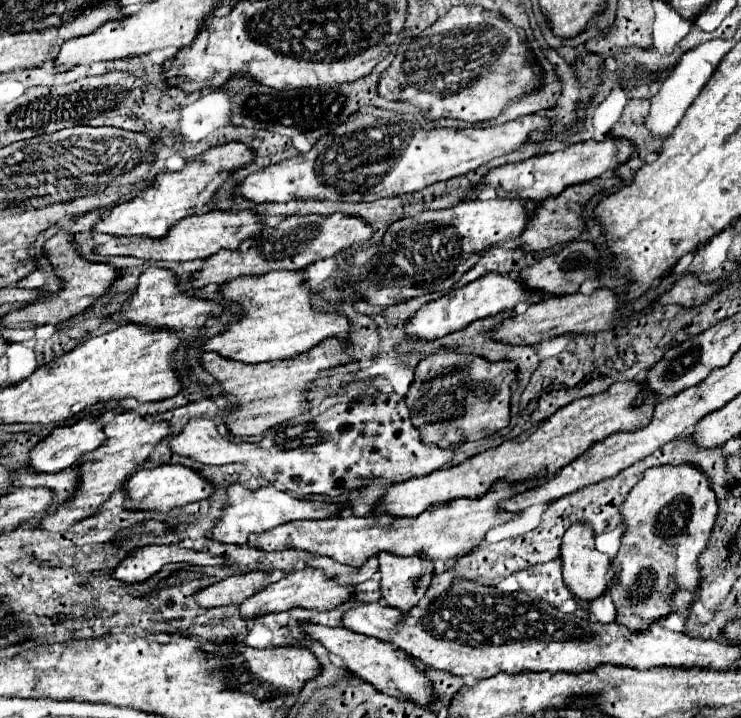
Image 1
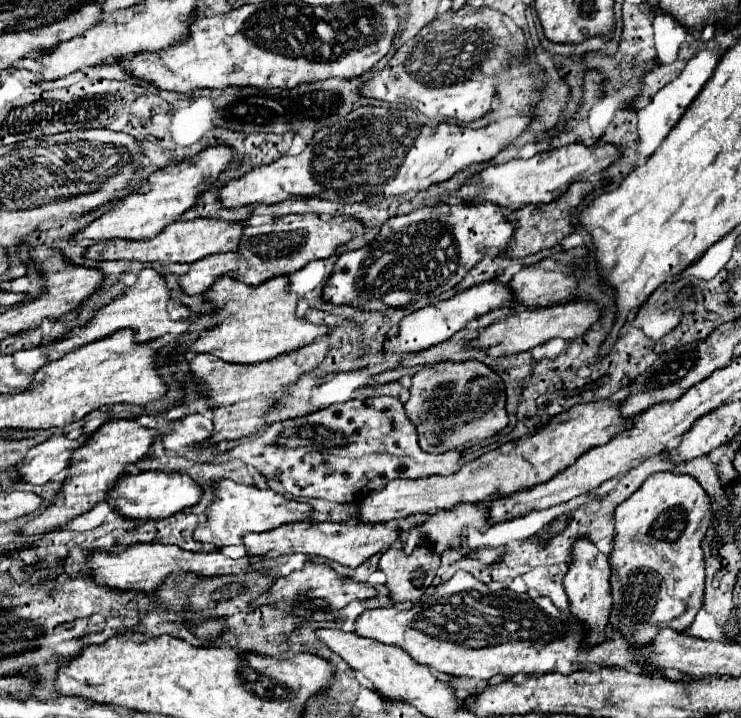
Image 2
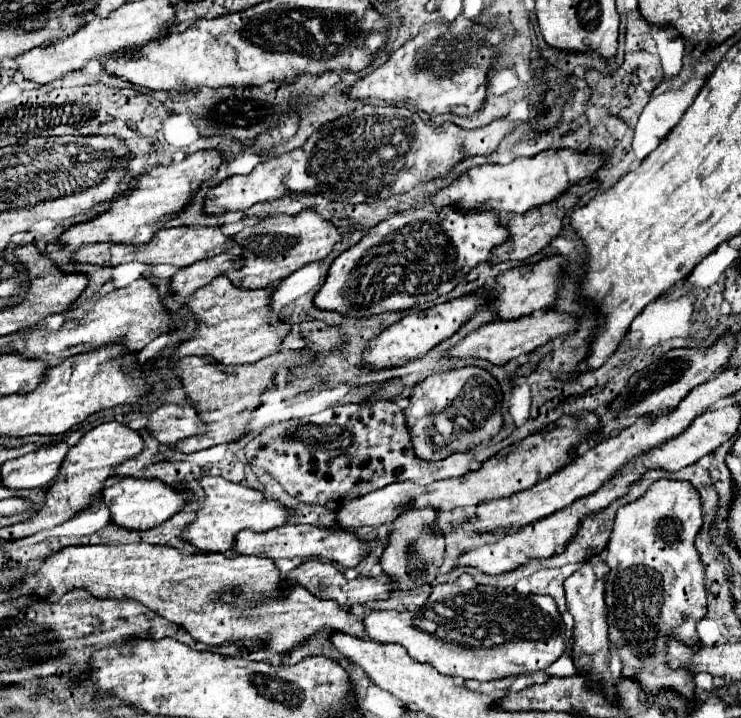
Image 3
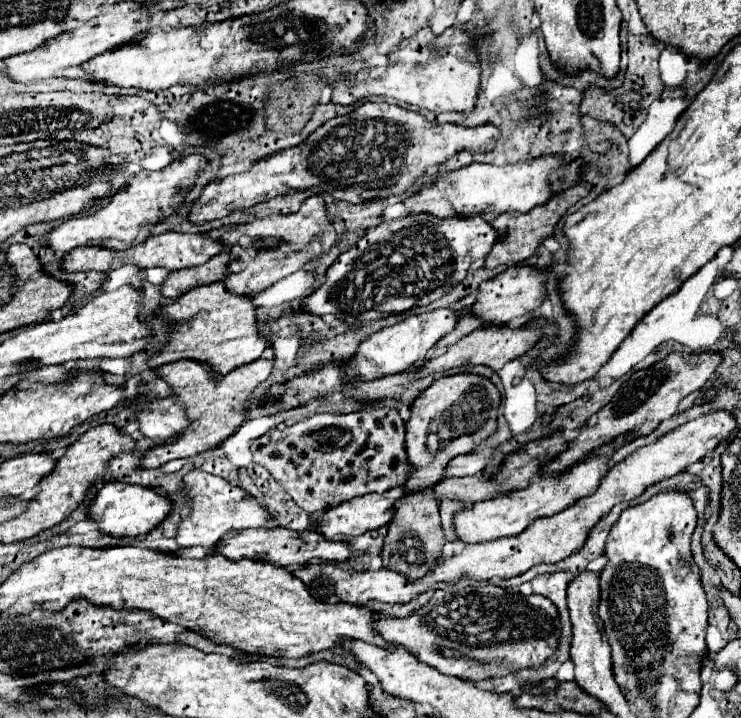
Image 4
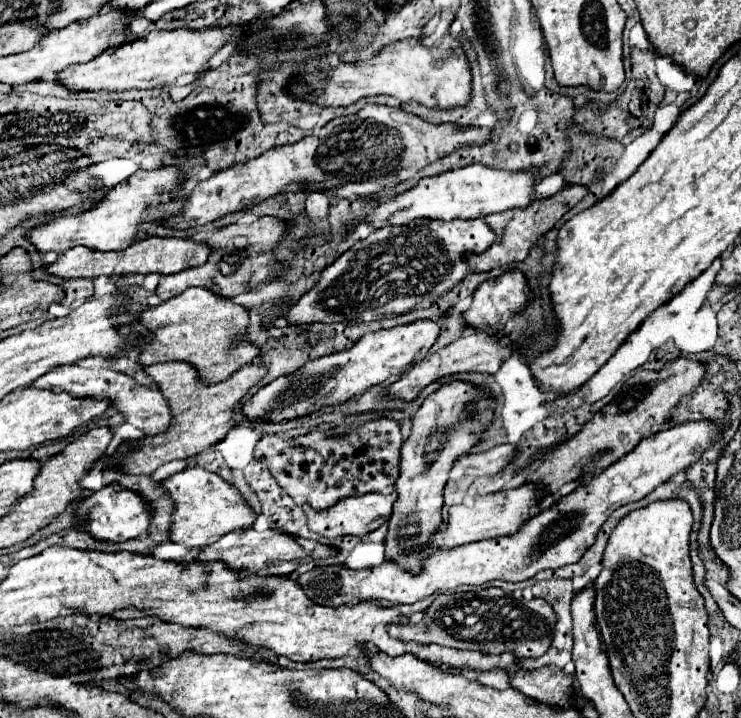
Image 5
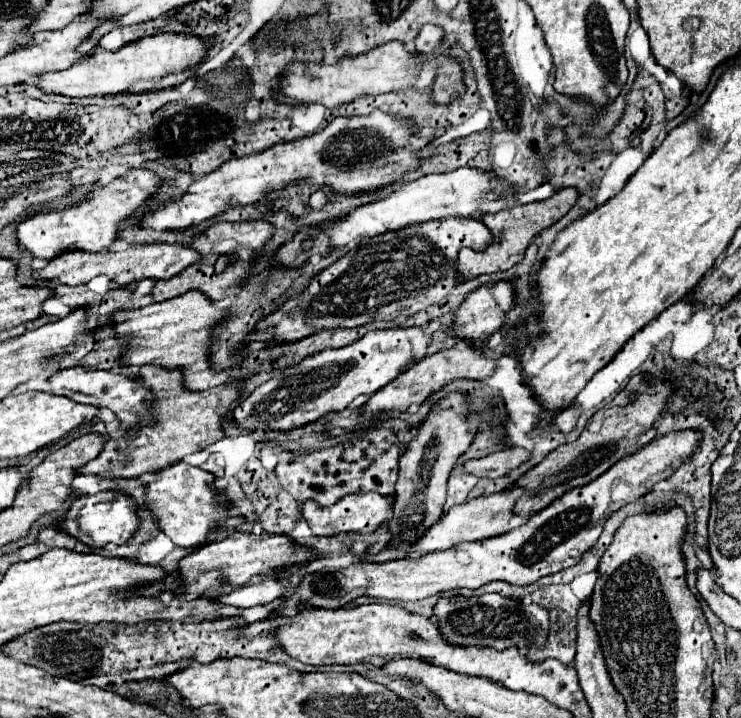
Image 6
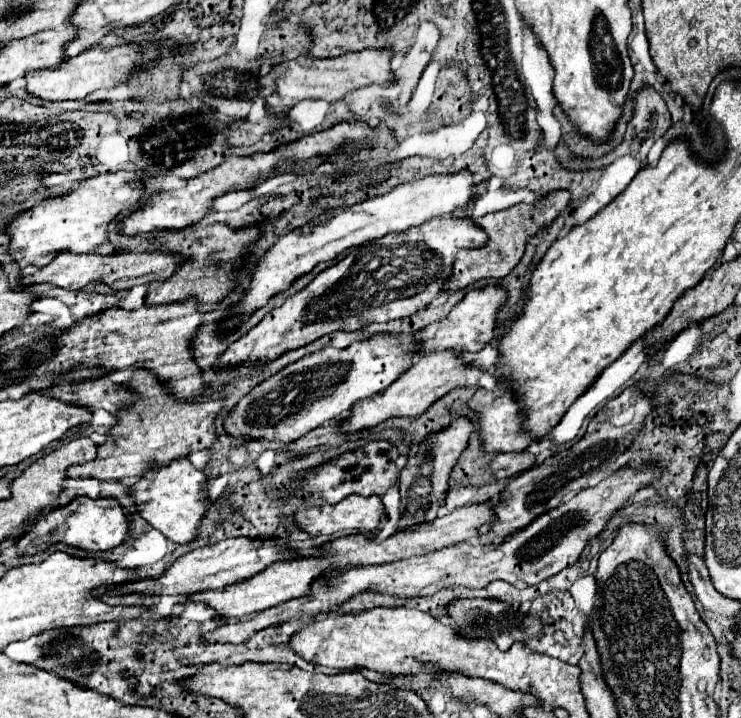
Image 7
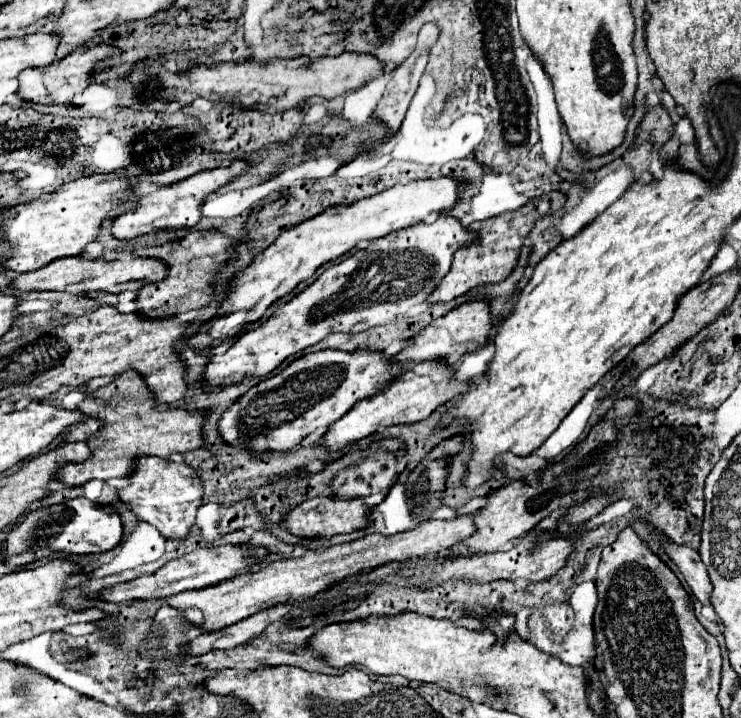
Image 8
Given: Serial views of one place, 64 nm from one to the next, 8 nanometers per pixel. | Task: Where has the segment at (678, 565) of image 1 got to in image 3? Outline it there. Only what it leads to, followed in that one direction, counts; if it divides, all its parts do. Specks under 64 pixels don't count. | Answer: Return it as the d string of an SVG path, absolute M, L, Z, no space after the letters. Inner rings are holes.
M660 478L650 484L644 496L624 504L616 512L614 530L608 540L608 558L610 574L606 580L606 604L608 604L608 626L610 642L618 648L622 658L622 676L640 680L648 692L658 692L660 688L672 688L678 694L684 694L686 700L694 696L692 674L684 670L672 670L664 660L664 636L674 636L684 644L698 644L696 622L706 614L706 588L704 588L704 564L694 546L694 540L702 528L704 510L698 490L690 482L678 482ZM650 568L650 570L644 570ZM684 624L684 630L674 630Z

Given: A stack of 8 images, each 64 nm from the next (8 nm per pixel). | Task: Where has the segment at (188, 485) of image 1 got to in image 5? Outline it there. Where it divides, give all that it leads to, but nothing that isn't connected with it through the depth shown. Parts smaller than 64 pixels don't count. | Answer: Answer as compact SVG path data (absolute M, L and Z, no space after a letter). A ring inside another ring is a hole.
M110 484L104 486L100 492L94 492L76 510L76 524L86 528L94 538L98 540L110 540L110 542L124 542L130 538L136 538L140 534L146 534L154 514L152 514L152 504L142 498L142 494L134 490L122 490L120 484Z

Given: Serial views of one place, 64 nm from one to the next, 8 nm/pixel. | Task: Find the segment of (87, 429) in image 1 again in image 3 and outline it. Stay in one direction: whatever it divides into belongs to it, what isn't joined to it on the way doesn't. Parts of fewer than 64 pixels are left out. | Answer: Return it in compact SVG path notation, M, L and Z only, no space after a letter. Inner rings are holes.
M54 442L40 446L16 460L2 464L2 482L8 488L44 488L52 482L52 476L60 472L64 456L70 446L66 442Z

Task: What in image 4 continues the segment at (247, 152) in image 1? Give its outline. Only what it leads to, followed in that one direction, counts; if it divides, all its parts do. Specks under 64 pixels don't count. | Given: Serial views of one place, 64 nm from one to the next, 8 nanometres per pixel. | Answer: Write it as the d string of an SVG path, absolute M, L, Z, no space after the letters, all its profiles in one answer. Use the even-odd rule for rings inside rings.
M190 154L180 162L172 162L170 166L150 172L142 170L140 174L132 176L110 200L108 206L100 208L94 216L88 218L76 218L64 222L60 228L52 230L46 244L54 248L56 252L64 254L78 246L104 246L112 250L124 250L138 246L148 240L150 226L158 224L166 214L168 206L178 208L180 202L188 196L188 192L194 188L198 176L204 172L208 160L202 154Z

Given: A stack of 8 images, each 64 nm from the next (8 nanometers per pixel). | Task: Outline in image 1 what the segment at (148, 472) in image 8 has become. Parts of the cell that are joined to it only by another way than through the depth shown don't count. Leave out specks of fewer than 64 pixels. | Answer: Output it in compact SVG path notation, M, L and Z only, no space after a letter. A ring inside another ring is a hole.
M234 484L228 490L228 502L224 506L224 512L208 536L220 542L226 542L226 544L248 544L250 536L264 534L280 524L286 524L292 520L316 520L316 518L330 518L330 516L336 516L336 504L332 502L294 498L288 492L276 490L274 486L262 488L258 492L250 492Z

